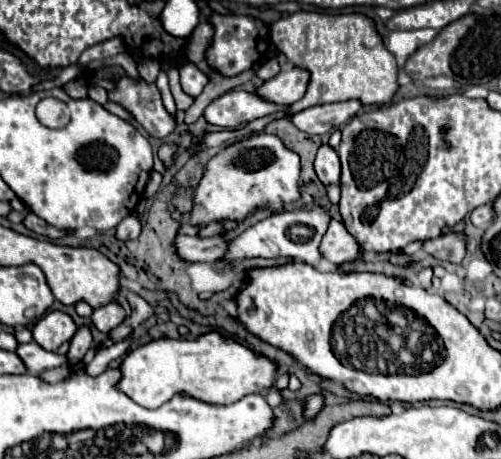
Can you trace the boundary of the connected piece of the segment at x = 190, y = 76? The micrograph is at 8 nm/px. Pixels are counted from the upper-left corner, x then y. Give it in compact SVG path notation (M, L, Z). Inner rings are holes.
M187 61L183 67L181 67L181 87L187 95L191 97L197 97L203 87L209 83L209 77L191 61Z

